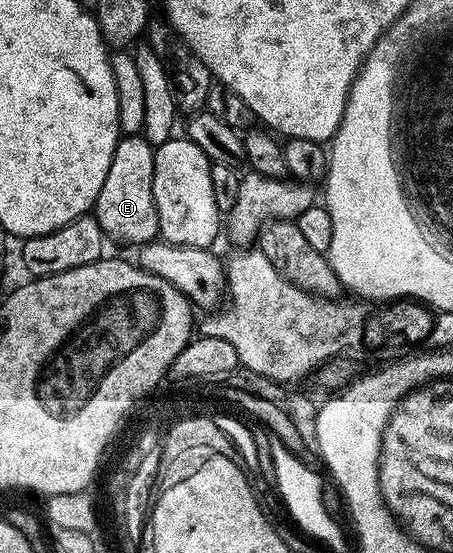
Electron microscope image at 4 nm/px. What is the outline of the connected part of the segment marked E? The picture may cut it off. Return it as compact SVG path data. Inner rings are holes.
M143 134L124 135L114 149L110 173L102 181L94 214L105 236L116 243L139 245L153 242L160 234L158 209L154 205L154 147Z

